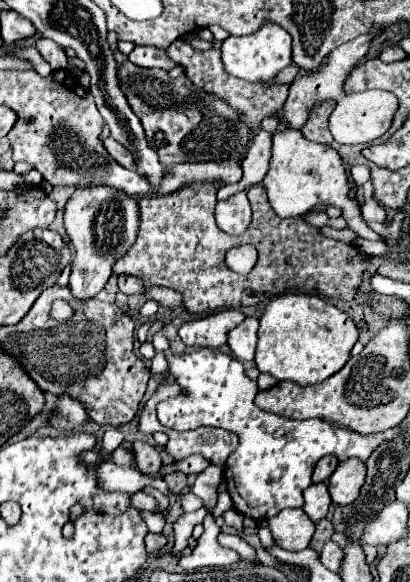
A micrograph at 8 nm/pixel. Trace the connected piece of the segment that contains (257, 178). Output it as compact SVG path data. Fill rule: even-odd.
M257 132L253 138L253 144L245 156L245 170L243 170L243 180L239 184L227 184L217 192L219 200L225 200L233 196L239 190L247 190L253 184L261 184L265 178L265 172L269 170L269 156L271 156L271 138L273 132Z

